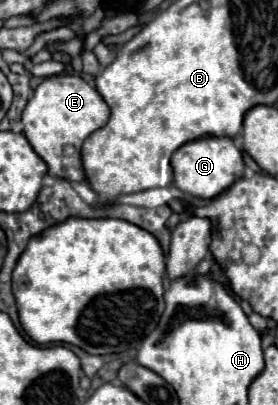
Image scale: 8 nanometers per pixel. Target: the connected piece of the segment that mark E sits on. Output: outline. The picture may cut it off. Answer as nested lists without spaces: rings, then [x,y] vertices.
[[[62,73],[44,79],[36,87],[34,97],[28,101],[22,113],[22,123],[24,123],[24,135],[28,137],[32,149],[46,161],[48,175],[66,181],[86,183],[86,175],[80,161],[80,147],[92,131],[108,123],[108,117],[110,117],[110,107],[94,87],[90,87],[78,75]]]

